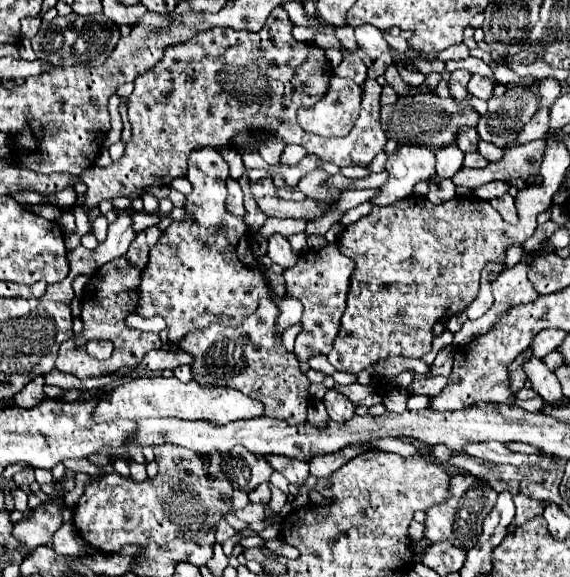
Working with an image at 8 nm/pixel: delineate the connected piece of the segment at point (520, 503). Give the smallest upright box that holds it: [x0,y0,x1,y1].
[506,494,542,535]

